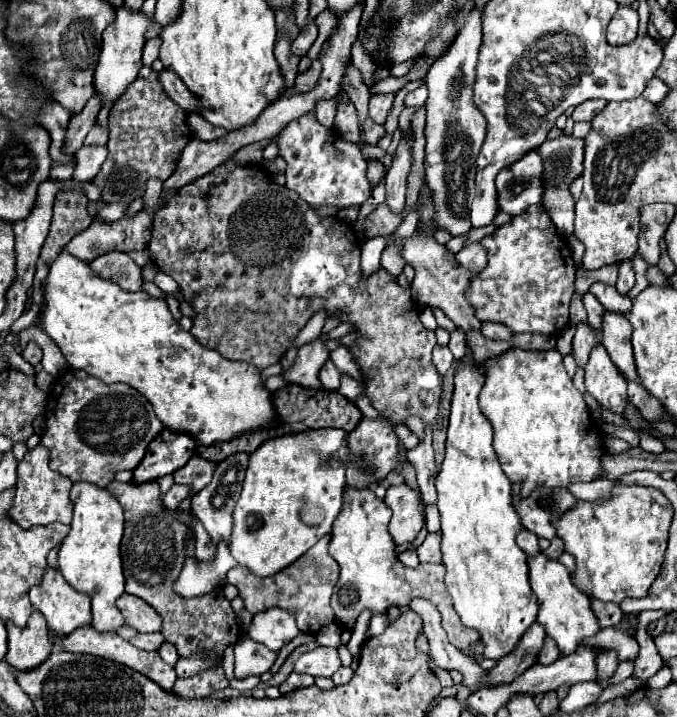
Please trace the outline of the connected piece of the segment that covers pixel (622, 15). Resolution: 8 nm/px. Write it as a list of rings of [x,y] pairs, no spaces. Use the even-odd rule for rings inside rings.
[[[621,5],[607,27],[609,45],[631,43],[637,37],[637,25],[639,25],[637,11],[627,7],[627,5]]]

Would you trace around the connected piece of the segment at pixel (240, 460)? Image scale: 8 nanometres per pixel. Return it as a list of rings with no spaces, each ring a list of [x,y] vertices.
[[[239,453],[233,457],[227,457],[225,461],[221,461],[213,473],[211,483],[201,489],[199,493],[195,493],[191,497],[191,511],[195,517],[199,517],[199,521],[203,523],[203,527],[207,529],[211,543],[217,547],[221,541],[229,541],[231,539],[231,529],[233,529],[233,509],[239,501],[239,493],[241,493],[241,483],[245,477],[245,469],[247,469],[247,459],[249,455]]]

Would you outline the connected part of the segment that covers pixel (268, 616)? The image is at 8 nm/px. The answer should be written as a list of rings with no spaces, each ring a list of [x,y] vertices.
[[[267,609],[253,617],[245,633],[253,641],[269,647],[271,651],[279,651],[285,643],[289,643],[293,637],[299,635],[299,627],[291,613],[283,609]]]

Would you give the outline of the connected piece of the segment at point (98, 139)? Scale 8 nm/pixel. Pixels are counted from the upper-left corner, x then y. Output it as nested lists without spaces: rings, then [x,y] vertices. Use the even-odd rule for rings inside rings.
[[[95,123],[93,129],[89,131],[85,143],[87,145],[105,145],[107,143],[107,131],[105,131],[105,127],[101,127],[99,123]]]

